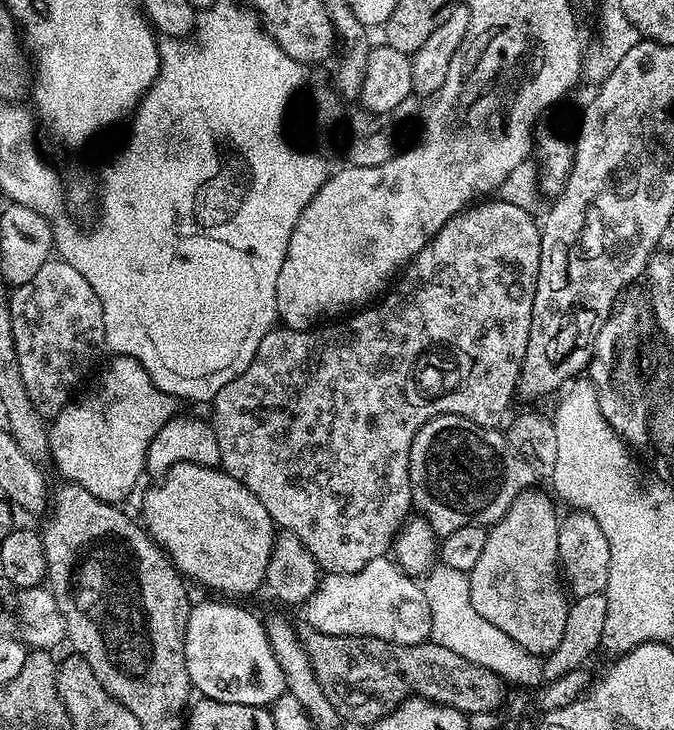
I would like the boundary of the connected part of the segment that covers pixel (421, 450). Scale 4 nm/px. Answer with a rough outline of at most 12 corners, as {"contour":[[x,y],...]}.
{"contour":[[427,420],[412,507],[440,538],[495,524],[533,487],[503,431]]}

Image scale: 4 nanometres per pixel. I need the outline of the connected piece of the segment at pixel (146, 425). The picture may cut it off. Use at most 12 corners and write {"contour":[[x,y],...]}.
{"contour":[[120,358],[48,430],[69,484],[121,502],[177,397]]}

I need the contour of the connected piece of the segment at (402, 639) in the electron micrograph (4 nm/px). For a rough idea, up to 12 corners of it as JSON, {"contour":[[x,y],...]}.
{"contour":[[387,555],[325,575],[303,605],[322,634],[431,637],[423,587]]}

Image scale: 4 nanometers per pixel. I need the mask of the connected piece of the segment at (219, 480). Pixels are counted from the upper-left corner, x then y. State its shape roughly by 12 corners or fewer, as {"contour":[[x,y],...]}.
{"contour":[[175,464],[142,524],[228,598],[262,588],[274,525],[219,467]]}

